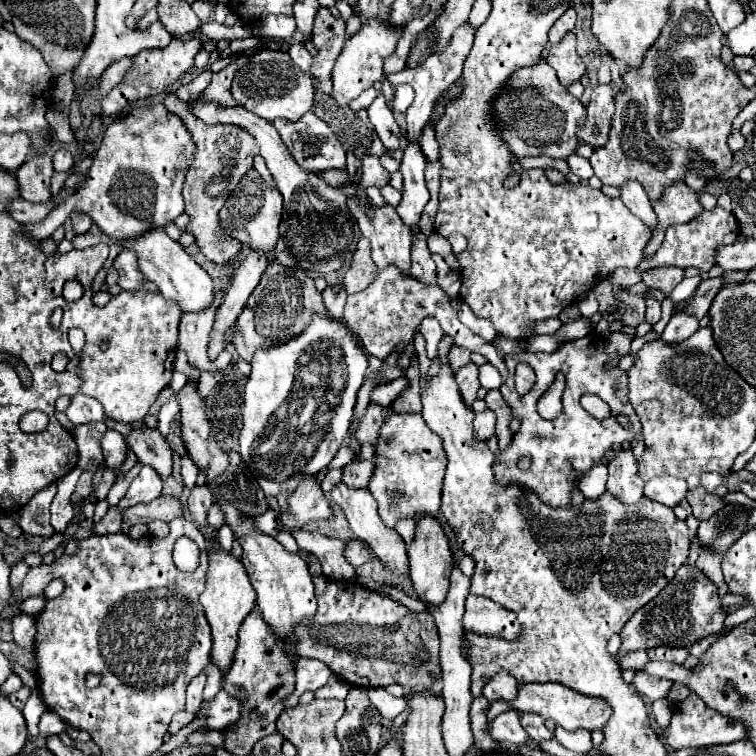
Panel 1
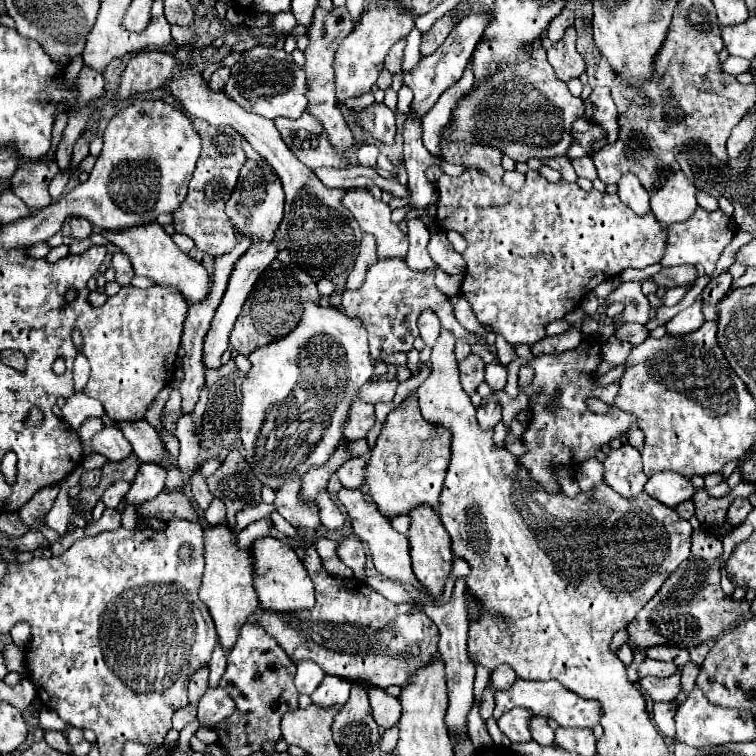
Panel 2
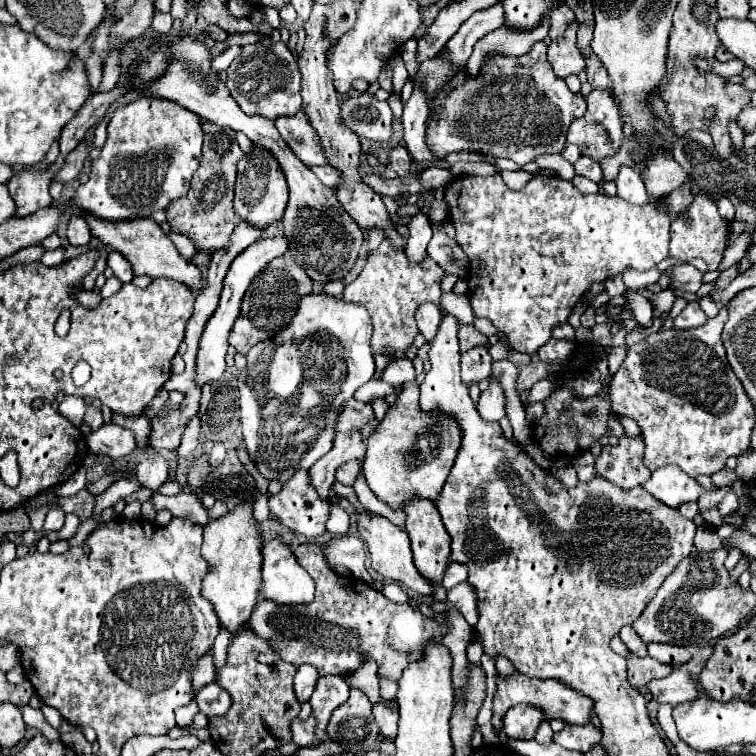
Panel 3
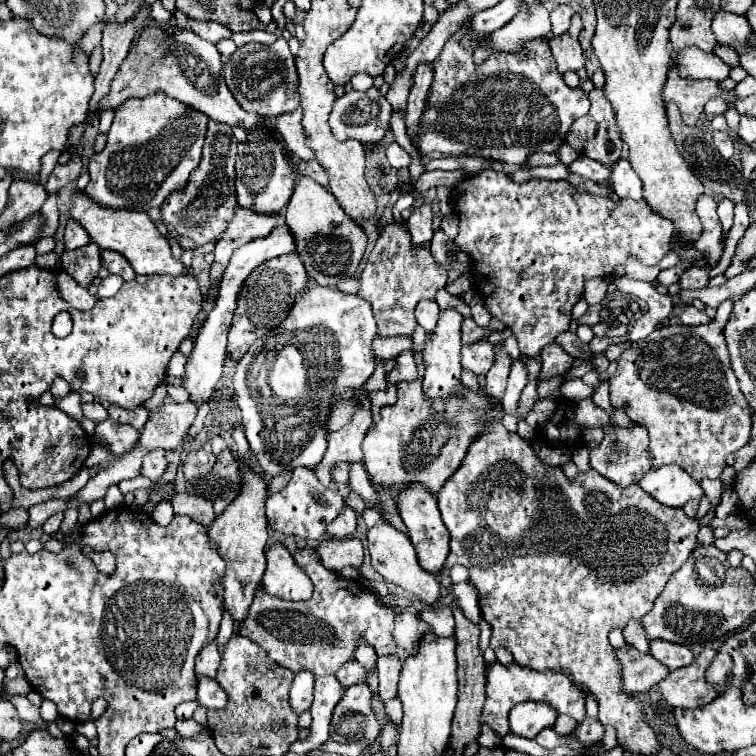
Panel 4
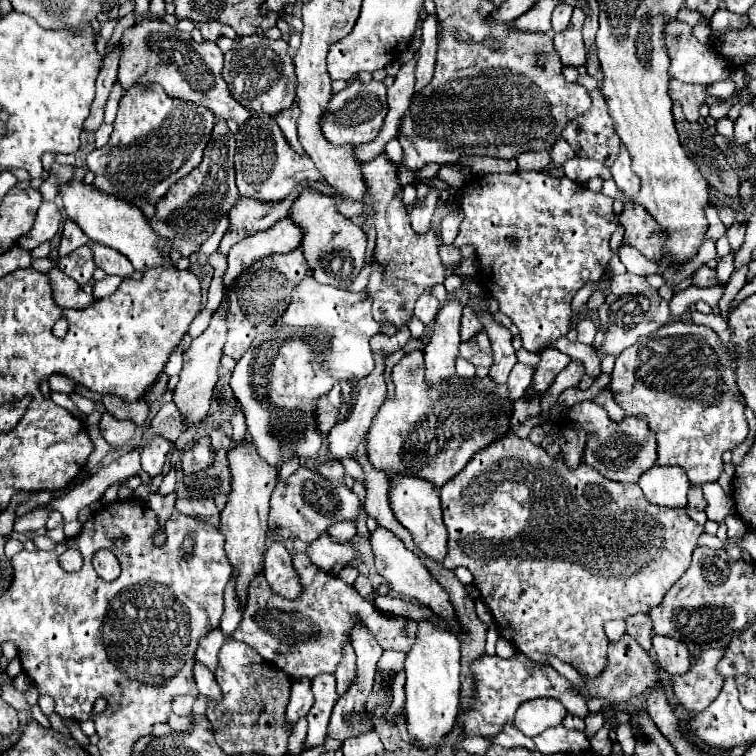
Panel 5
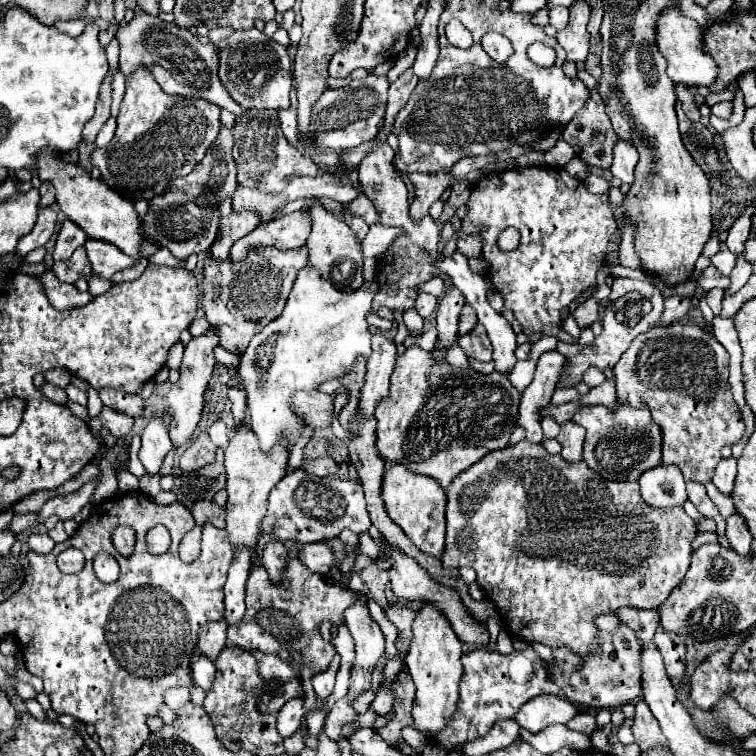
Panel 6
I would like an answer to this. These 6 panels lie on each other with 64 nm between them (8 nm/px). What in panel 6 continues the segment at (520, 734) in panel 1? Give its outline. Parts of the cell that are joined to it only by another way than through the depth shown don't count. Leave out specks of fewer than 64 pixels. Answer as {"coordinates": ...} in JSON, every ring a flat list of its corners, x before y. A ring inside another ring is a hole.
{"coordinates":[[540,696,540,698,532,698,532,702,526,702,518,714,516,714,516,722,526,728,528,732,536,734,552,724,566,724,570,718,574,718,576,706,558,698,558,696]]}

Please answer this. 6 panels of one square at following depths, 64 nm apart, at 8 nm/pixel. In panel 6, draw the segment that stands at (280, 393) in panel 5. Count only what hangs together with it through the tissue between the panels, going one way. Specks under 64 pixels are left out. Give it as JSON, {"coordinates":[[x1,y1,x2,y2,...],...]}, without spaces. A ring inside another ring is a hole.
{"coordinates":[[306,266,306,270,300,270,298,274,282,314,274,322,270,322,260,334,256,334,246,352,240,356,240,366,236,368,238,376,236,380,230,380,230,386,242,388,246,392,250,428,266,454,272,452,280,438,286,438,288,446,294,446,296,434,300,434,306,426,306,422,292,410,292,396,296,390,318,390,322,382,350,374,360,358,368,360,372,328,366,318,370,314,372,294,376,294,376,286,372,286,372,282,362,284,362,288,354,292,342,292,334,288,332,282,322,280,320,274,312,270,312,266]]}

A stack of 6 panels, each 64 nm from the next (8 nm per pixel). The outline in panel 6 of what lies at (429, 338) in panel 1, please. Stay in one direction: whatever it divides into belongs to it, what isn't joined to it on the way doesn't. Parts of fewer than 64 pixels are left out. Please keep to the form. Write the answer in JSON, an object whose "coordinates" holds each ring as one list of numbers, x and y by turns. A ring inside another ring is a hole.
{"coordinates":[[422,292,422,294,418,296,418,300,416,300,416,312,418,312,424,320,434,314,436,306,438,306,438,298,432,296,432,294,424,294,424,292]]}

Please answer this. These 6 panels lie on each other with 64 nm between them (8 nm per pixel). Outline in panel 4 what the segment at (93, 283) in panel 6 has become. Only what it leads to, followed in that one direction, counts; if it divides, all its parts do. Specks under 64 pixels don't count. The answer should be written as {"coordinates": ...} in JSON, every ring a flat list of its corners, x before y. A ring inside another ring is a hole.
{"coordinates":[[108,276,106,280,102,280,102,284,98,286,98,298,108,298,108,296,114,296,118,290,120,290,120,286,122,286,122,278,120,276]]}

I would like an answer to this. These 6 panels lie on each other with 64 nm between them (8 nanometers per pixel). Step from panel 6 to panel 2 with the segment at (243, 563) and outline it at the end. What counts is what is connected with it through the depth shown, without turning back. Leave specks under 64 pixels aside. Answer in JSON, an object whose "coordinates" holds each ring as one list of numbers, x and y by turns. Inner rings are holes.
{"coordinates":[[220,644,214,648,214,652,212,652,212,660,210,660,210,664,208,664,208,668,210,668,210,678,208,678,208,688,218,688,218,682,220,682,220,678,222,678,222,674,224,674,224,670,226,670,226,654,220,650]]}

